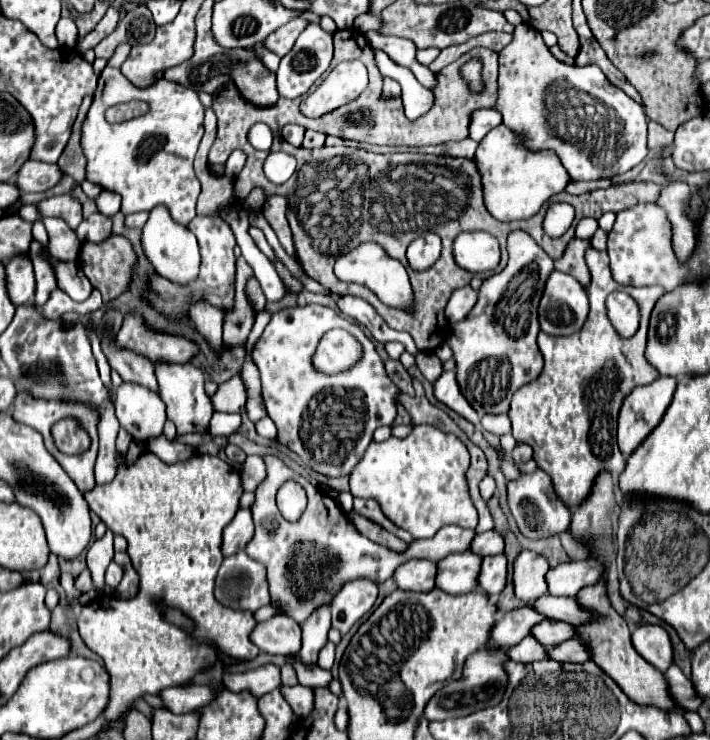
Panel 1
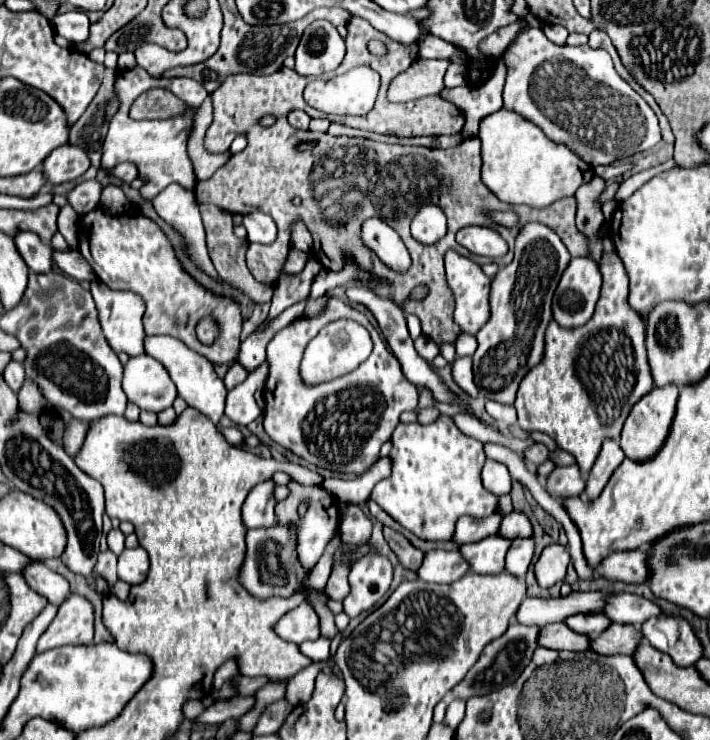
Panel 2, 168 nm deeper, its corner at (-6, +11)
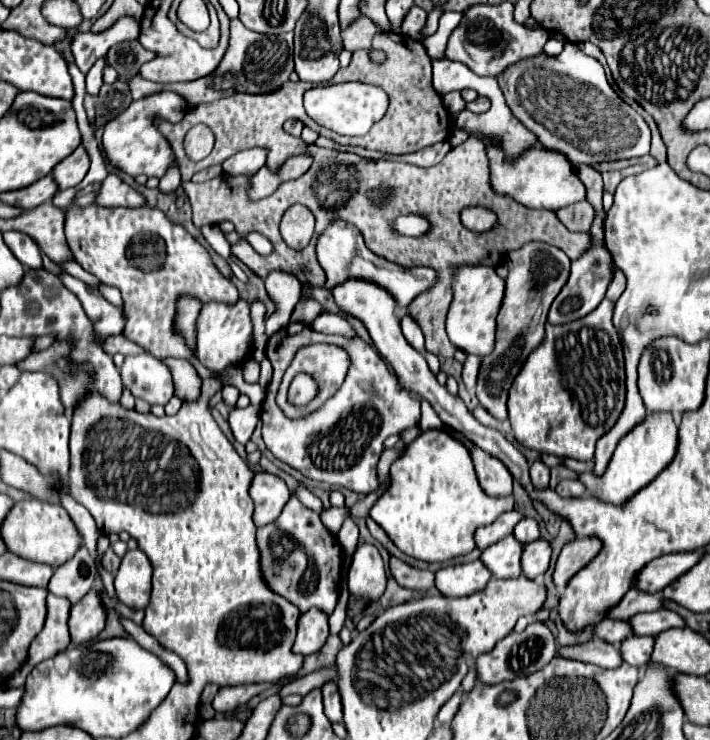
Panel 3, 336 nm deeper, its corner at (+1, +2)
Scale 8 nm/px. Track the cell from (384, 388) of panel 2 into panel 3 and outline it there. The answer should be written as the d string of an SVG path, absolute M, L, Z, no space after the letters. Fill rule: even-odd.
M290 323L274 333L266 343L266 357L272 361L274 375L266 389L262 403L262 437L272 455L290 467L298 469L304 477L324 481L330 485L346 487L356 493L372 493L378 489L378 459L384 451L384 441L408 427L420 423L420 399L404 391L398 383L396 373L368 343L358 339L344 339L340 335L316 333L306 323ZM308 343L336 343L346 349L350 357L348 375L338 393L328 399L316 413L304 419L288 419L276 405L276 391L284 371L292 363L296 351Z

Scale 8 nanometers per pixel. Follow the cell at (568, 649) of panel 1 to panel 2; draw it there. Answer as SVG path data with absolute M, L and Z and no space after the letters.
M611 624L603 636L591 638L591 650L597 654L633 654L641 642L641 632L631 624Z

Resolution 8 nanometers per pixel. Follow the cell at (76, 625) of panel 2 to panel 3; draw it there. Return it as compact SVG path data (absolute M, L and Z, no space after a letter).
M90 589L82 601L72 605L68 625L70 625L72 645L94 641L100 635L100 631L106 625L106 609L96 589Z

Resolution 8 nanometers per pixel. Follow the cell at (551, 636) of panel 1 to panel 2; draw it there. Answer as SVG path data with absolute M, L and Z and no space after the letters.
M589 612L589 614L575 614L569 616L565 620L565 624L573 630L573 632L583 632L585 636L599 636L609 624L611 620L605 618L599 612Z

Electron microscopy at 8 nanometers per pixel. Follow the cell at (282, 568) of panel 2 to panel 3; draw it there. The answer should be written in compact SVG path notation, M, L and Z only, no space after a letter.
M290 497L280 517L258 529L258 547L262 561L262 575L272 591L286 597L300 611L318 607L332 613L340 595L342 547L334 533L330 533L320 515L304 507L296 497Z

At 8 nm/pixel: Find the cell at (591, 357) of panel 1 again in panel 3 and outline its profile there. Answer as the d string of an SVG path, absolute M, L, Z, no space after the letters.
M604 299L590 315L566 325L546 323L544 341L528 355L508 393L508 415L520 445L540 453L590 461L594 445L624 409L622 343L612 325L614 303Z

